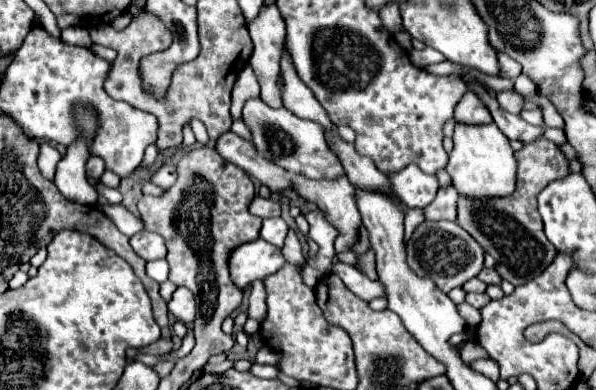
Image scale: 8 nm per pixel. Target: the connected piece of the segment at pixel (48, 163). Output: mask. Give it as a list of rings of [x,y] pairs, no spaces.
[[[41,142],[39,144],[39,158],[37,158],[37,162],[39,162],[41,172],[45,172],[45,178],[53,180],[55,166],[57,166],[59,160],[61,160],[61,154],[49,142]]]

